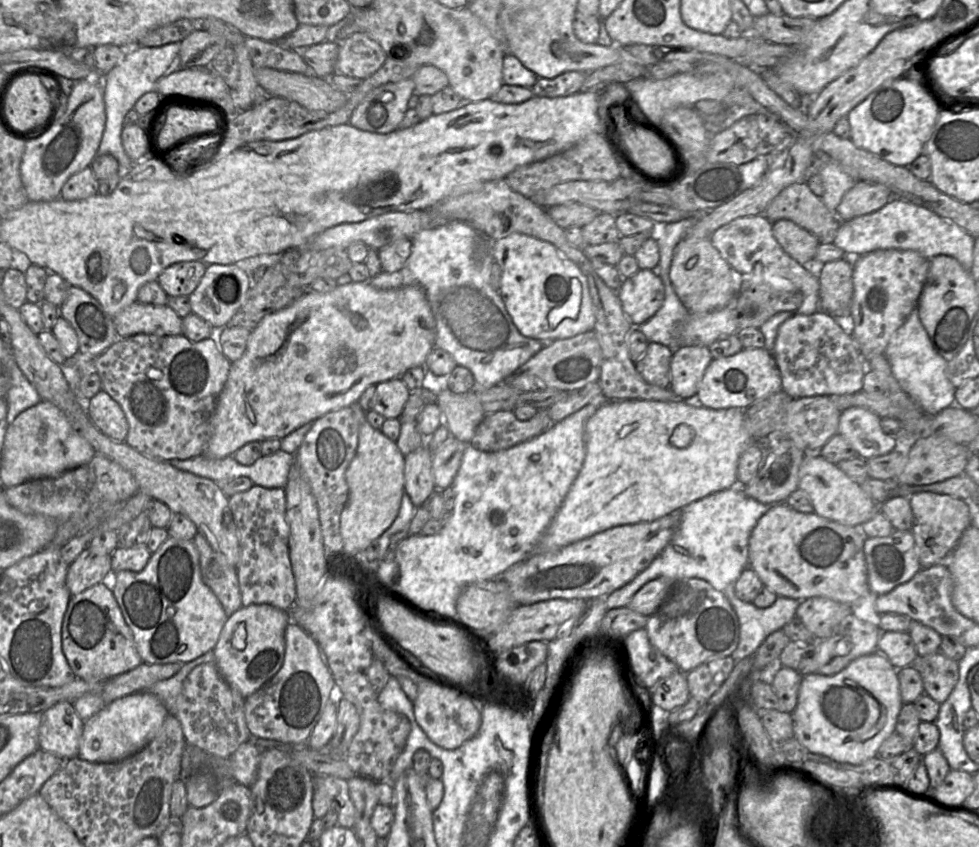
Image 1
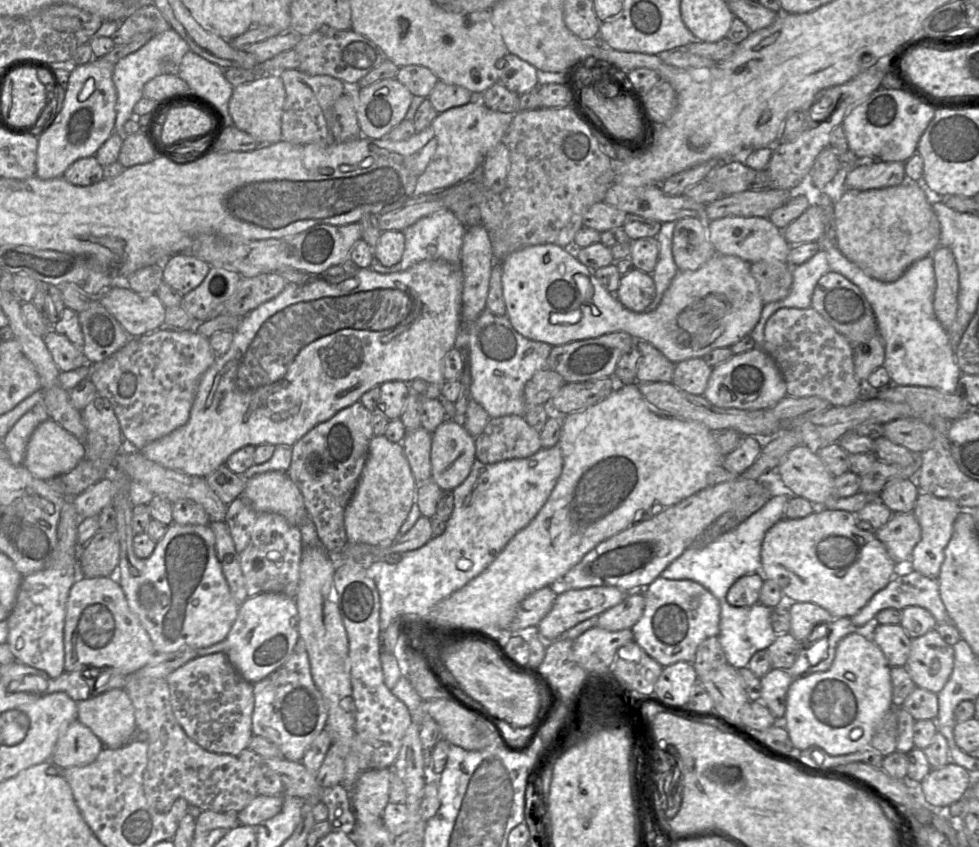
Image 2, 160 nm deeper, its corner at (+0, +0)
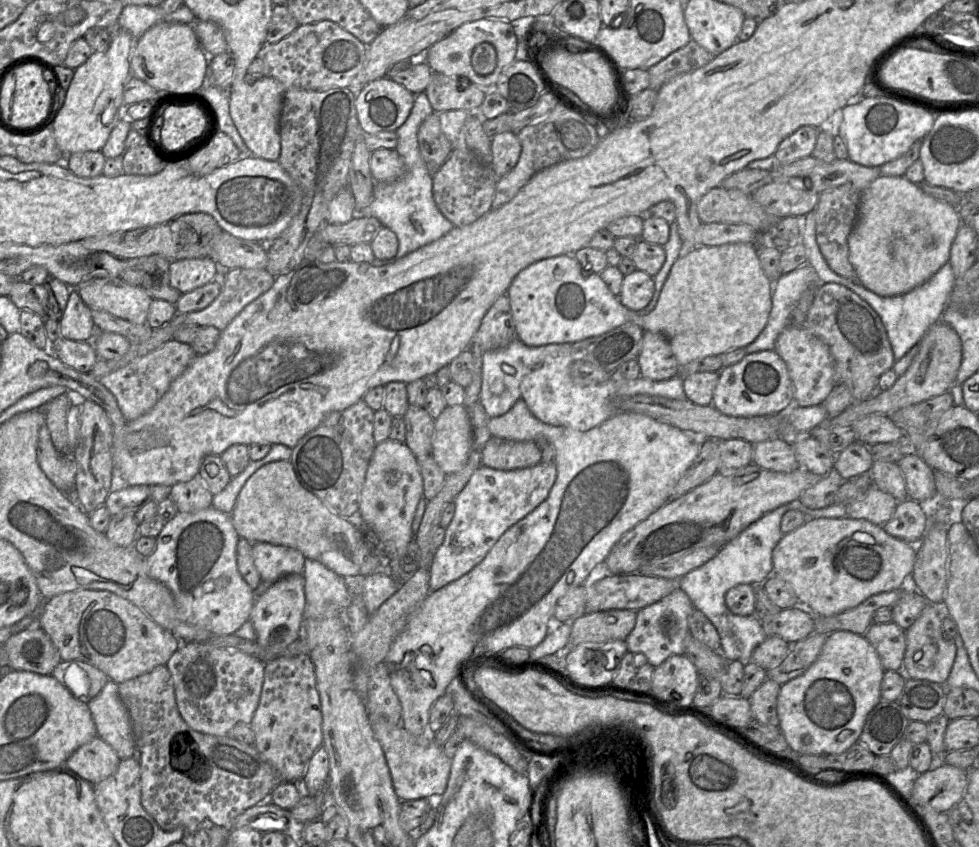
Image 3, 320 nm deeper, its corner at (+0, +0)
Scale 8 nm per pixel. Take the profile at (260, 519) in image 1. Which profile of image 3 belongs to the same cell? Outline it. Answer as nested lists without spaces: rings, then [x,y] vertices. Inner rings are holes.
[[[267,542],[253,543],[252,555],[265,584],[272,584],[288,575],[302,574],[306,559],[297,549]]]

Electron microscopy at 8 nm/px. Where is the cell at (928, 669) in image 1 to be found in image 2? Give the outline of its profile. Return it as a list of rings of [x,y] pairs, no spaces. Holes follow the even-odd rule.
[[[935,628],[911,639],[905,667],[917,687],[938,694],[951,676],[954,648],[942,639]]]

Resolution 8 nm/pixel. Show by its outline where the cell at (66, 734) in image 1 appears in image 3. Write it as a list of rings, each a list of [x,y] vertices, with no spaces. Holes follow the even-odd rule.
[[[97,736],[76,749],[64,765],[95,785],[111,776],[120,760],[114,749]]]

